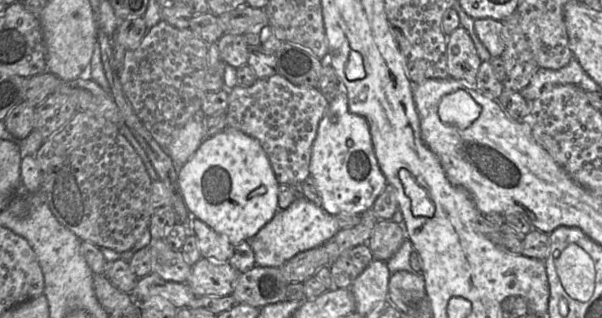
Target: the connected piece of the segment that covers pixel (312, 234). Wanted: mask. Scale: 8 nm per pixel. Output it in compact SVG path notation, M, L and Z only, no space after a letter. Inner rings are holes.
M302 197L295 199L287 209L278 210L275 216L248 242L254 251L257 266L281 267L297 254L323 245L339 230L335 216L325 211L320 204Z

